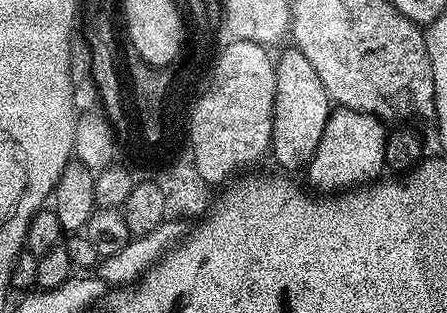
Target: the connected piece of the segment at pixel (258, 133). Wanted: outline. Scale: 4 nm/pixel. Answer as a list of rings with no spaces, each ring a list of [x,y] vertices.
[[[260,42],[238,43],[235,46],[230,46],[229,50],[226,50],[225,56],[221,58],[220,66],[217,67],[216,81],[213,82],[212,91],[208,97],[204,98],[204,101],[200,105],[197,105],[196,114],[193,114],[193,147],[196,150],[197,164],[200,166],[201,174],[204,174],[205,178],[210,181],[223,181],[225,175],[232,174],[234,177],[238,177],[242,172],[253,166],[261,157],[270,153],[273,145],[273,109],[275,108],[275,62],[269,54],[264,45]]]

